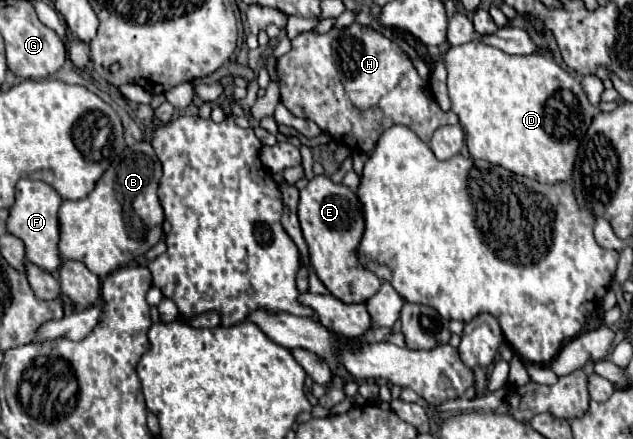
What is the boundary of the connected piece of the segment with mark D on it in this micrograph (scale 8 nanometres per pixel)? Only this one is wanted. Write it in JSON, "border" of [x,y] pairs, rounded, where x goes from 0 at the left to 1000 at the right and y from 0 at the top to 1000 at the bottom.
{"border":[[[754,91],[712,105],[703,123],[703,150],[709,169],[706,200],[712,251],[725,264],[746,360],[769,364],[839,410],[858,405],[858,419],[880,419],[902,405],[908,346],[915,337],[915,319],[908,310],[921,310],[927,301],[940,255],[940,241],[927,228],[905,169],[889,159],[874,132],[858,132],[855,123],[807,128],[788,109],[757,100]]]}

